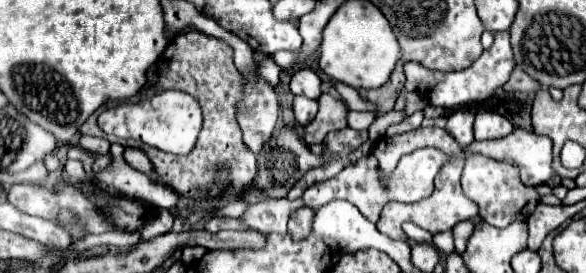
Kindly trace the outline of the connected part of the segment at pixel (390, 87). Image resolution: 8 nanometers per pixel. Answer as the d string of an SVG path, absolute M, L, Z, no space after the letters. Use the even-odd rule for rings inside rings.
M398 62L390 80L384 86L374 88L374 90L360 88L360 96L374 102L380 108L380 114L384 114L394 108L394 102L396 102L398 94L402 92L402 88L404 88L404 72L402 72L402 62Z

